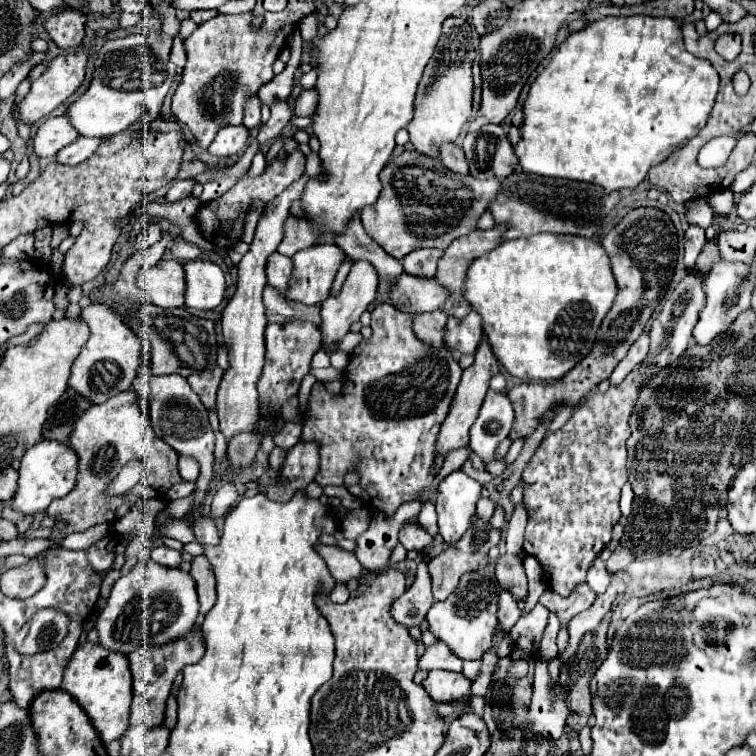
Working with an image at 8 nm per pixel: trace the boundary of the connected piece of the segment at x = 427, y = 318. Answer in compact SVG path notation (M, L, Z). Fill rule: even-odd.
M443 311L417 313L417 315L413 315L413 333L421 341L427 341L427 345L443 347L445 321L447 321L447 315Z

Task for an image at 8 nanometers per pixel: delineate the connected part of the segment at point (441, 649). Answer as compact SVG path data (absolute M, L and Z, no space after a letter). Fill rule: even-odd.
M435 641L431 647L425 649L425 653L419 659L419 669L431 671L431 669L447 669L447 671L463 671L463 661L455 657L449 647L443 641Z

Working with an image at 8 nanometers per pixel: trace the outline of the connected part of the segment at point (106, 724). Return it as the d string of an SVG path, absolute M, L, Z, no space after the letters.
M87 641L85 645L79 645L71 657L71 661L65 667L61 689L65 689L71 697L77 699L77 703L83 707L87 717L91 719L93 727L97 729L99 737L107 745L113 739L121 739L129 725L129 707L131 707L131 671L129 661L121 653L107 651L99 643Z

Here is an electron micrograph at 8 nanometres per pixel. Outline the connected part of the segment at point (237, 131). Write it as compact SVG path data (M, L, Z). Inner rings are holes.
M225 125L225 129L217 131L217 135L209 147L209 153L215 157L237 155L247 145L247 139L249 139L249 129L245 125L237 125L237 127Z

